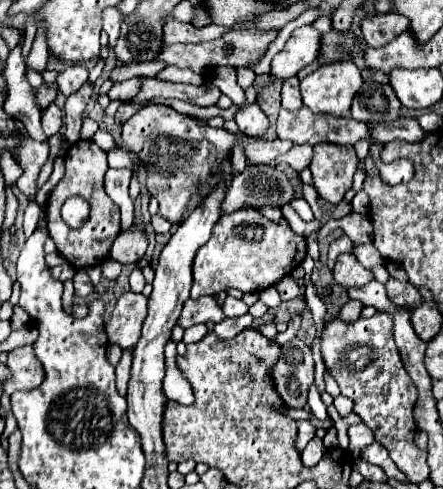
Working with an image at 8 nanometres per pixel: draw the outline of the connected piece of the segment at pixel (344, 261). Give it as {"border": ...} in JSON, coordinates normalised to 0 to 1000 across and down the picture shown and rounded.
{"border":[[[767,519],[763,524],[763,536],[758,536],[758,548],[754,548],[749,564],[767,585],[781,585],[781,589],[822,585],[835,573],[844,573],[840,556],[826,552],[795,519]]]}

